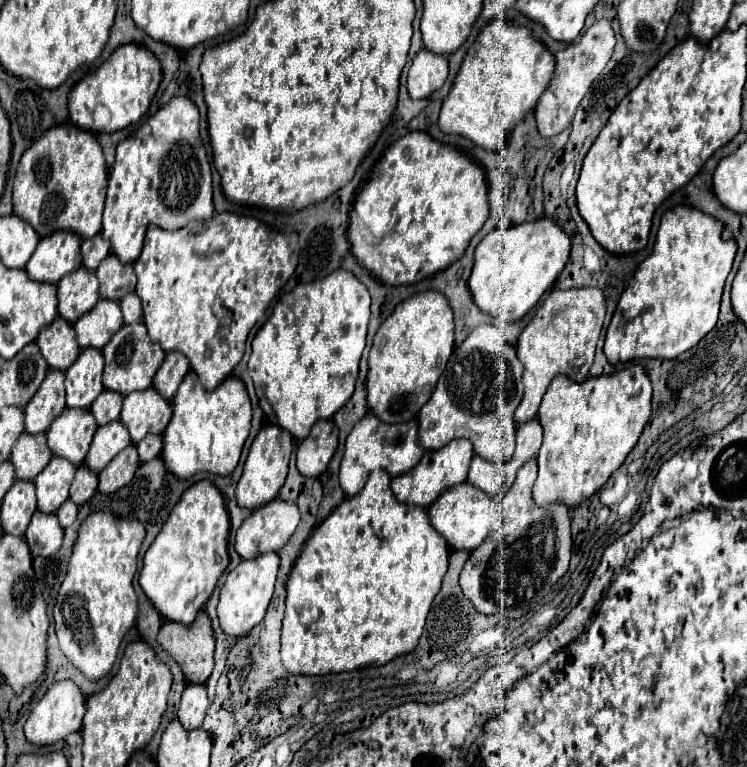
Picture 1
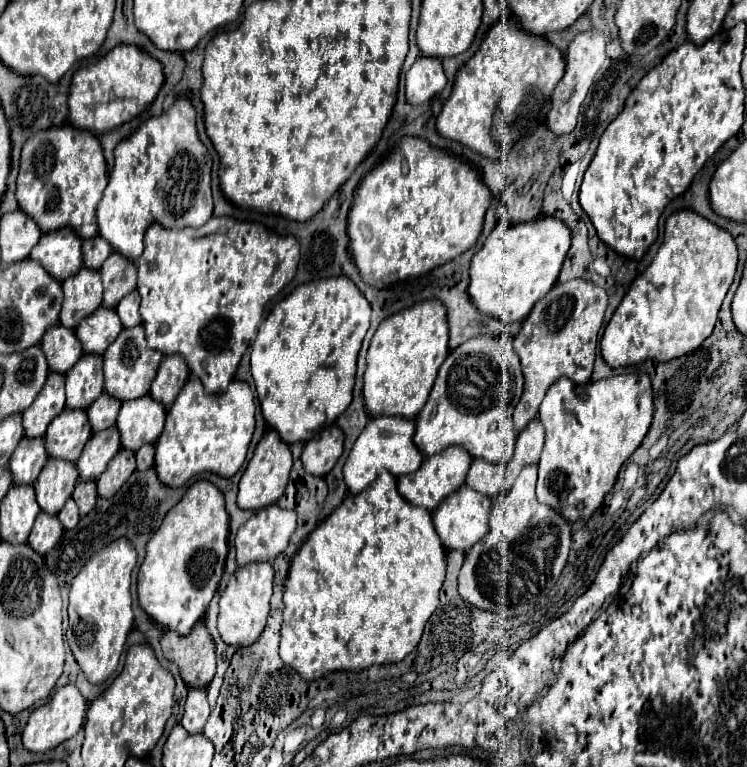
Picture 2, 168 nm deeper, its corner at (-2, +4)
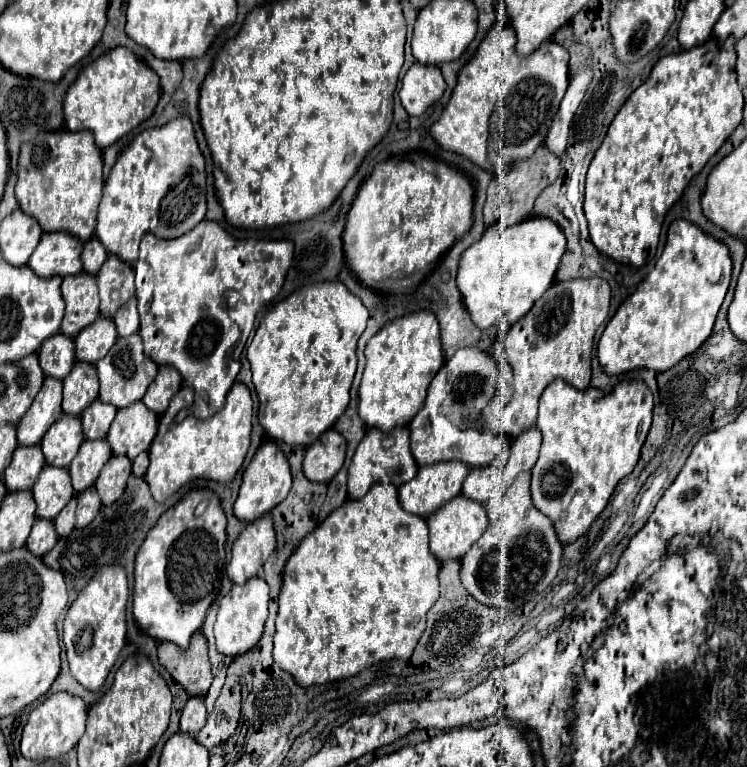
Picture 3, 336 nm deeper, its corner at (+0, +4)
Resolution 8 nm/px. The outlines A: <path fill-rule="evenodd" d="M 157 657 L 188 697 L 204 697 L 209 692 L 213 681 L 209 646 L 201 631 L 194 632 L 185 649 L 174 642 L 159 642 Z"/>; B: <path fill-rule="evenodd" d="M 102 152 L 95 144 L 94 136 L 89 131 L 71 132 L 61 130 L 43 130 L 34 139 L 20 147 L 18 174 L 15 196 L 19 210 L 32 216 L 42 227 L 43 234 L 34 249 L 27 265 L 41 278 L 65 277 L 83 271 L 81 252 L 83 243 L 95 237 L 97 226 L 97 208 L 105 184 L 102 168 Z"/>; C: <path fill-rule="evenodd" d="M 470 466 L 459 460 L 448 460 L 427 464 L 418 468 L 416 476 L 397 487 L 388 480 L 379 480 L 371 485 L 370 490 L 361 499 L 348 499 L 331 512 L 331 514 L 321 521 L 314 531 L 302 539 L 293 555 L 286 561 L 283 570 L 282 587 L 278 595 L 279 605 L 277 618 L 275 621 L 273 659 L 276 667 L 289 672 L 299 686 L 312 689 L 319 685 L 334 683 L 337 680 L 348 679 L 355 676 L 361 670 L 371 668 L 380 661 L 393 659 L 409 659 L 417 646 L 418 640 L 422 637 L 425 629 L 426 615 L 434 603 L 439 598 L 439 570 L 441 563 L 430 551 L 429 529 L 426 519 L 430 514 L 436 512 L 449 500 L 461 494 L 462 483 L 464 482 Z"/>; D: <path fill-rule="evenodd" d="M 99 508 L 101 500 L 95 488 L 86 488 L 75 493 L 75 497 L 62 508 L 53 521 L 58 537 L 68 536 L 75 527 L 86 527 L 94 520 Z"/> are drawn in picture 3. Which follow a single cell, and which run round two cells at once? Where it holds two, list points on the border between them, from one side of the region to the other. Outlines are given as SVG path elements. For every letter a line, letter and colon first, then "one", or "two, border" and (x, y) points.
A: one
B: two, border (43, 233), (67, 231), (83, 242)
C: two, border (397, 487), (396, 494), (399, 503), (407, 511), (420, 515), (425, 519)
D: two, border (75, 497), (75, 512), (75, 526)

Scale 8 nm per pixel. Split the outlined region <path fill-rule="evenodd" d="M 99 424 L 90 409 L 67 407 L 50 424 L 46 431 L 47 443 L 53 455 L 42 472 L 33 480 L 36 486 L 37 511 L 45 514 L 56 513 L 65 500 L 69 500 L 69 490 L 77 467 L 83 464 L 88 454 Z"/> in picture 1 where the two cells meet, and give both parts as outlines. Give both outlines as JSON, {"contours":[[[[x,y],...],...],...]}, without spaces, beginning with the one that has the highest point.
{"contours":[[[[67,407],[46,431],[48,447],[53,455],[79,467],[86,459],[98,427],[90,409]]],[[[52,455],[48,465],[33,480],[36,486],[37,511],[45,514],[56,513],[65,500],[69,500],[69,490],[77,466],[66,458]]]]}

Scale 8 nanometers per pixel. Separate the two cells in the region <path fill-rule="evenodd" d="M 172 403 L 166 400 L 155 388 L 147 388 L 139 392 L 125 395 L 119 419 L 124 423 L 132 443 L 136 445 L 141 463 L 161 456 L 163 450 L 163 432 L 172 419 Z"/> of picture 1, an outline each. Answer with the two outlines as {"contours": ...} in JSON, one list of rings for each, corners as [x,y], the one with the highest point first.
{"contours":[[[[155,388],[125,395],[119,419],[124,423],[134,445],[146,435],[163,435],[172,419],[172,403]]],[[[151,433],[136,445],[141,463],[153,460],[156,456],[161,456],[163,450],[163,435]]]]}

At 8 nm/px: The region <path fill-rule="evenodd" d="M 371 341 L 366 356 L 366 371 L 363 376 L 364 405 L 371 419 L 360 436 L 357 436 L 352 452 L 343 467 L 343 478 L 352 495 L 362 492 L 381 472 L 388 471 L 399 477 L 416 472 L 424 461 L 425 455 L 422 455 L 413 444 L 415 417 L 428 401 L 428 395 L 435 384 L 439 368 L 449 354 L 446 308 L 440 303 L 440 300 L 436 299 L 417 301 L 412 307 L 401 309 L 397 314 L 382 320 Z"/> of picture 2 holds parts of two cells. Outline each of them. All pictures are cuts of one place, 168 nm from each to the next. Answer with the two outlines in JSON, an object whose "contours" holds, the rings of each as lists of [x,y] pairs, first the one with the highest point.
{"contours":[[[[440,300],[417,301],[378,325],[366,356],[363,399],[371,417],[401,416],[415,421],[428,401],[439,368],[449,354],[447,313]]],[[[401,416],[371,417],[360,436],[357,436],[343,467],[343,478],[349,493],[355,495],[362,492],[381,472],[388,471],[396,477],[416,472],[425,455],[413,444],[414,433],[415,421],[410,419]]]]}

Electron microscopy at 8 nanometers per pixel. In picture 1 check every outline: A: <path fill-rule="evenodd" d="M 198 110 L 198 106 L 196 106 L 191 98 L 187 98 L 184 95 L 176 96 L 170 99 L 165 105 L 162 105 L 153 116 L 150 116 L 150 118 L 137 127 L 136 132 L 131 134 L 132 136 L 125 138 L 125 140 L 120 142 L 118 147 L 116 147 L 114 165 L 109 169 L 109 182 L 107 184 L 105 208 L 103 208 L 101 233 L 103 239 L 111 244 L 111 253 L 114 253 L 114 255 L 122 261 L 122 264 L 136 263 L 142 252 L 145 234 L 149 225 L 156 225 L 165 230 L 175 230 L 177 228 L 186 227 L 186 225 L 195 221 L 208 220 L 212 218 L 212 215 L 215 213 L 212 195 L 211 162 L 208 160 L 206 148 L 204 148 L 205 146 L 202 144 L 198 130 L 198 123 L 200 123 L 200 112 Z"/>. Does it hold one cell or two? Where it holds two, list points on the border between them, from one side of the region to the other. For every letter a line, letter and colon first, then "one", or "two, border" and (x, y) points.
A: one

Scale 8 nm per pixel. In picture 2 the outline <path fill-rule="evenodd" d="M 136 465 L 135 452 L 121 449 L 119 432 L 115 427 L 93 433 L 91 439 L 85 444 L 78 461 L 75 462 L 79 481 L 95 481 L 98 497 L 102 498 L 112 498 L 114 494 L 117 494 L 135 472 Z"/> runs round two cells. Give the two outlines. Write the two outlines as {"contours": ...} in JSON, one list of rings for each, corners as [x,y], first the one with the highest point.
{"contours":[[[[117,428],[95,432],[85,444],[82,454],[75,462],[79,481],[96,481],[105,472],[108,463],[121,449]]],[[[120,449],[108,463],[105,472],[95,481],[98,497],[112,498],[114,494],[117,494],[135,472],[136,465],[135,452]]]]}

